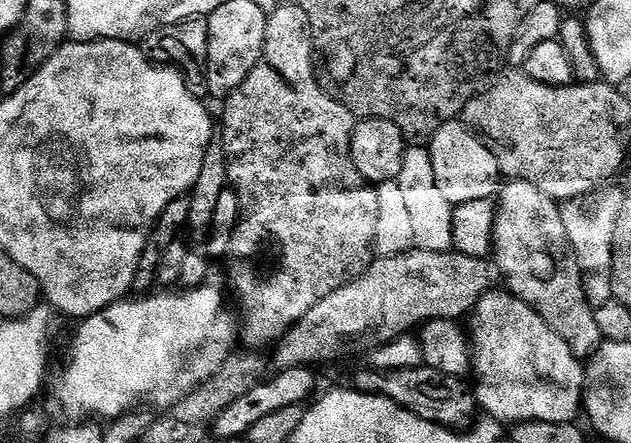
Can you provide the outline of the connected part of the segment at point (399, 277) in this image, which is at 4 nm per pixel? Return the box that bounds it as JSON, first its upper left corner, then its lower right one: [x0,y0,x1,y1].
[271,249,503,372]

